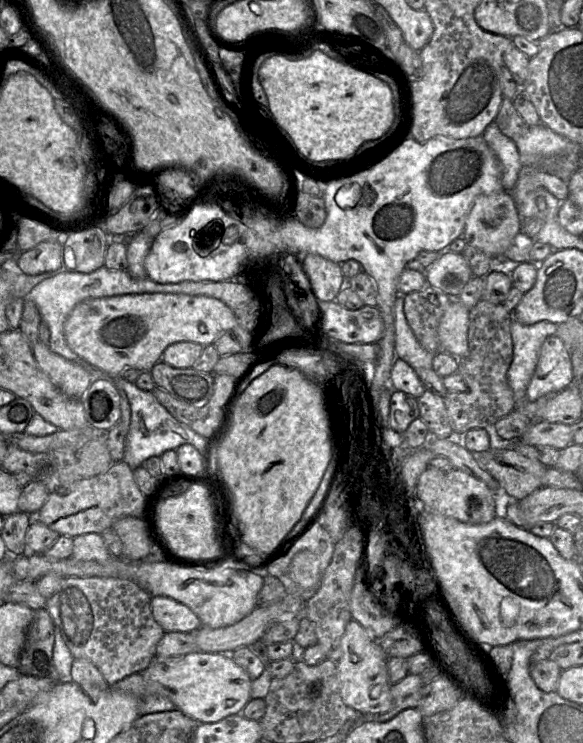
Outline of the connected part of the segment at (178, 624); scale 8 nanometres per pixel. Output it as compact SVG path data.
M152 596L151 609L154 619L165 633L188 633L198 630L202 625L188 606L167 596Z

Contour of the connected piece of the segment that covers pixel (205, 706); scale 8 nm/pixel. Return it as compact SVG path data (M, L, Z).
M196 651L179 657L154 657L150 665L141 672L148 692L171 700L184 714L198 723L216 723L230 715L240 714L251 699L252 679L232 659L230 654L205 653Z

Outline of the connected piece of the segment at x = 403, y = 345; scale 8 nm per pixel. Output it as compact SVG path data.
M399 294L394 304L396 357L408 363L413 369L431 369L434 354L420 345L408 325L404 313L405 295Z

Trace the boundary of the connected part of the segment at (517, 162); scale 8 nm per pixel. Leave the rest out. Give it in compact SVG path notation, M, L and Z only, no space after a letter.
M494 121L486 127L481 136L501 165L501 183L504 190L511 192L523 166L515 142L505 136Z

